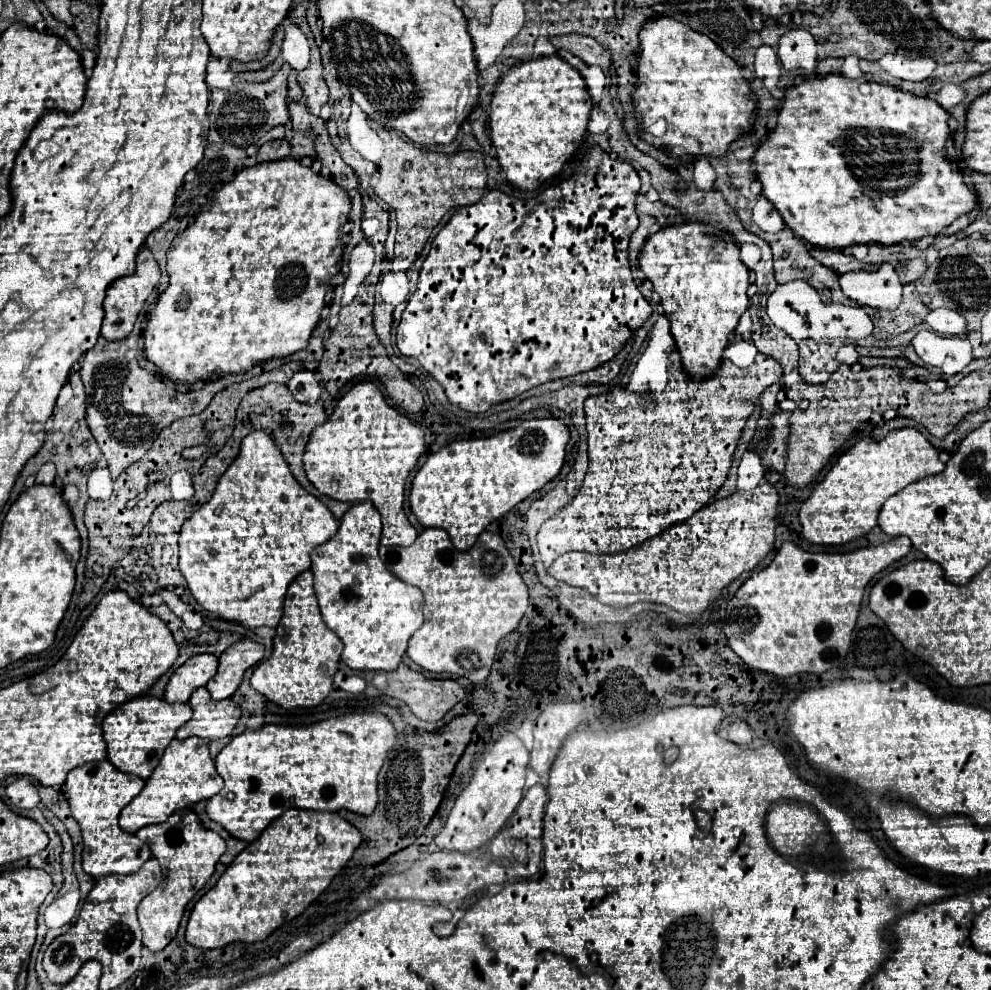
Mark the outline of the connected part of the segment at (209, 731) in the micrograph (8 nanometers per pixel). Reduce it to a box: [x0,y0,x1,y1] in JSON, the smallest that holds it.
[177,687,241,741]

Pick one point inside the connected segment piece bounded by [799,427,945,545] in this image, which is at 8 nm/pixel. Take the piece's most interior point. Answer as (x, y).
(844, 506)

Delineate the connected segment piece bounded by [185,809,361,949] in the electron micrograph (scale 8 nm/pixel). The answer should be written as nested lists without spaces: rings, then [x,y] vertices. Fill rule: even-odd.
[[[289,809],[275,819],[257,841],[249,843],[225,869],[217,885],[207,891],[193,907],[185,939],[199,949],[219,949],[229,943],[265,941],[283,923],[295,919],[309,907],[331,883],[331,879],[345,867],[353,851],[361,845],[361,833],[337,813]]]

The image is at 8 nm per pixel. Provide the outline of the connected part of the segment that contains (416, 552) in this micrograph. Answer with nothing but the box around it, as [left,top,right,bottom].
[379,529,527,683]

